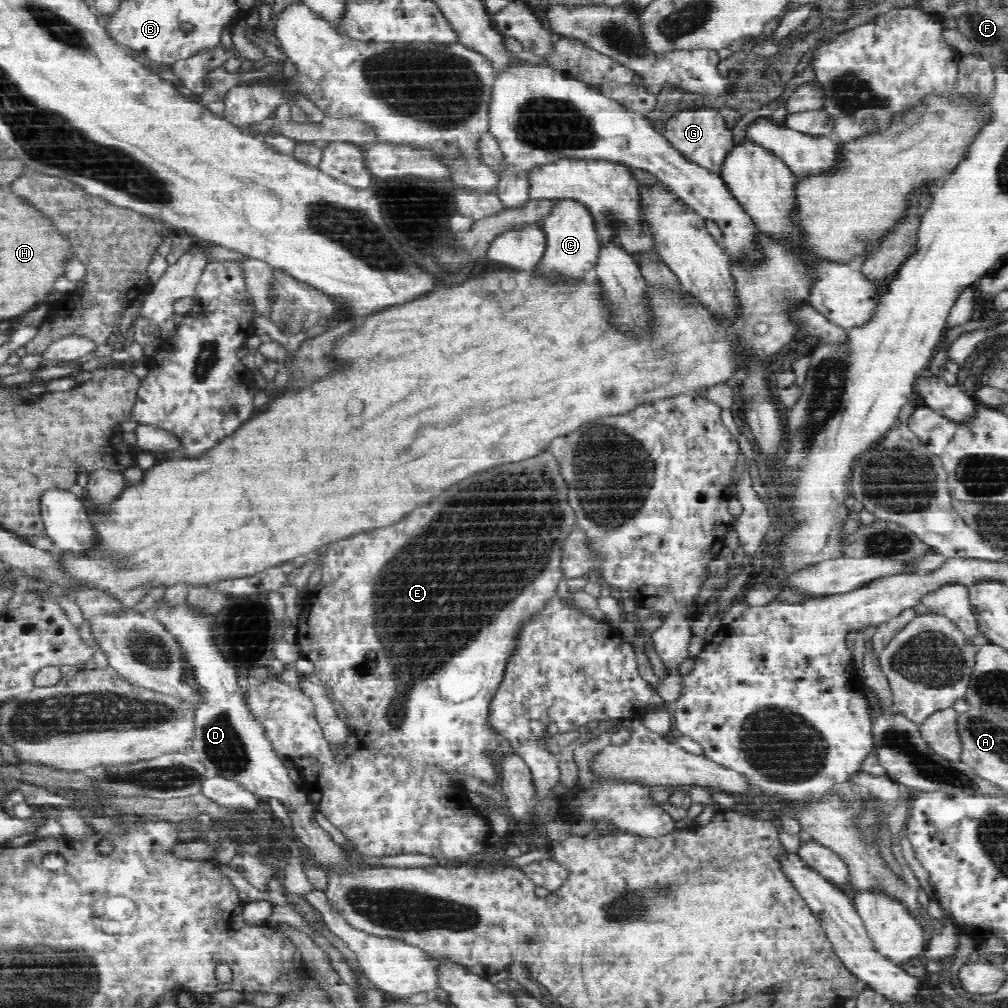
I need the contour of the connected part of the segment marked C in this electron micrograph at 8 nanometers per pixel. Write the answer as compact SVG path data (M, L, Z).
M575 198L550 199L550 210L541 224L547 234L547 247L540 262L540 273L545 276L553 272L560 278L591 278L600 250L600 238L589 207Z

